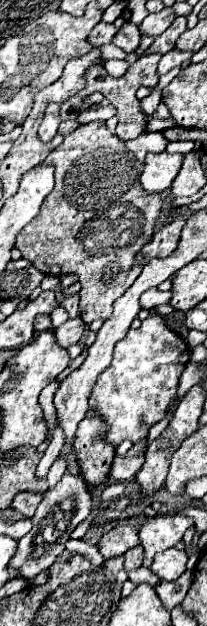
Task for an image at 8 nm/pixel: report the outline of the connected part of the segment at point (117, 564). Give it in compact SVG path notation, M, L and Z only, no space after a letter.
M116 557L116 559L108 559L104 565L118 581L118 585L122 585L128 579L128 573L124 571L124 557Z

